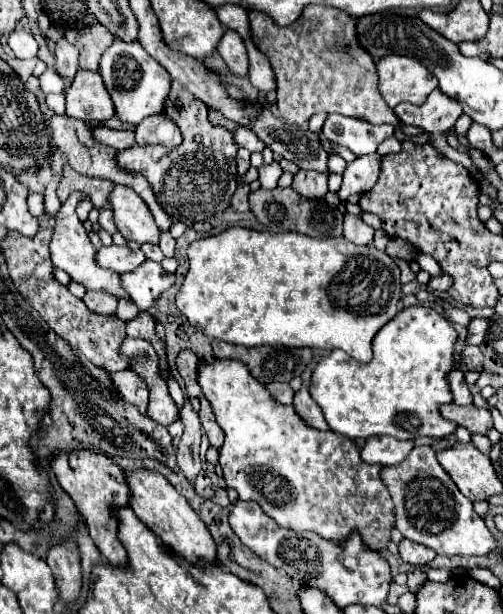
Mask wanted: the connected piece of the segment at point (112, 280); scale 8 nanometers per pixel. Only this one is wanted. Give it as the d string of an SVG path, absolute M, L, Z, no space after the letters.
M72 193L68 197L68 201L60 207L58 215L54 217L54 233L52 233L52 241L50 241L50 257L52 257L52 263L54 263L54 267L64 269L74 281L86 285L88 291L108 291L108 293L116 295L118 299L120 297L126 297L128 299L128 293L120 285L120 275L116 275L114 271L108 271L108 269L100 269L96 265L96 249L90 243L88 233L82 227L82 221L76 215L76 205L82 199L88 199L88 197L82 195L82 193Z

